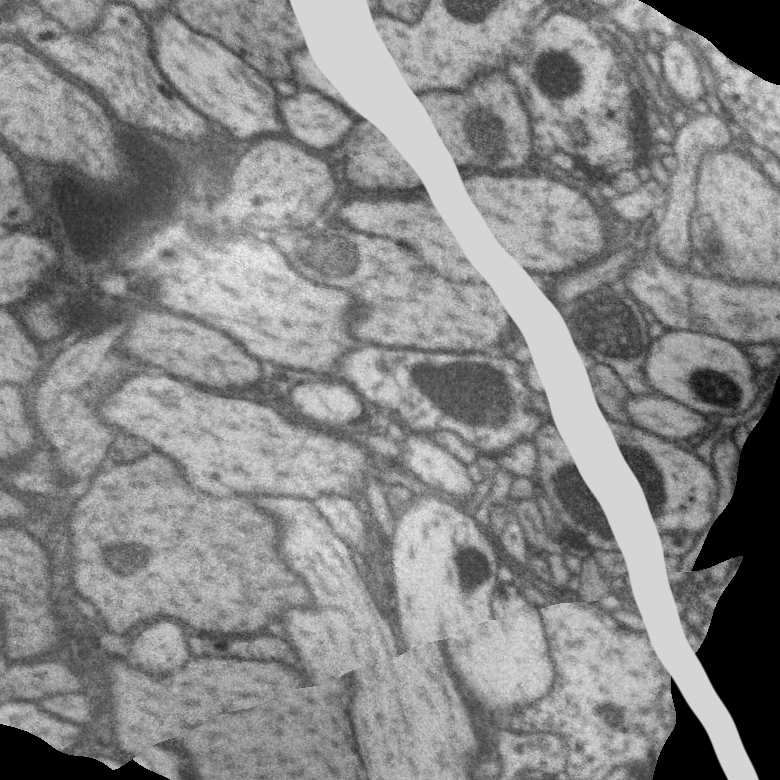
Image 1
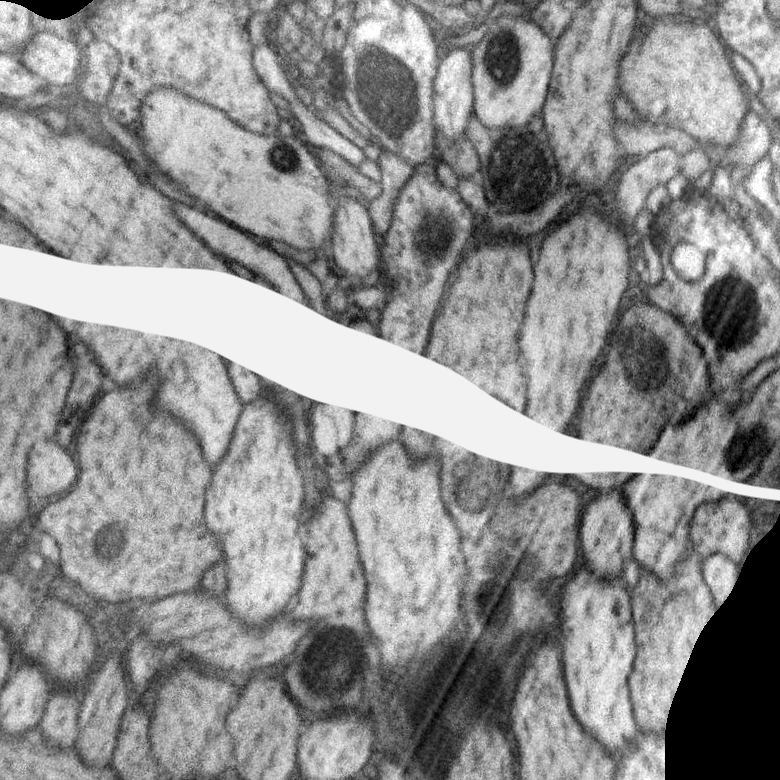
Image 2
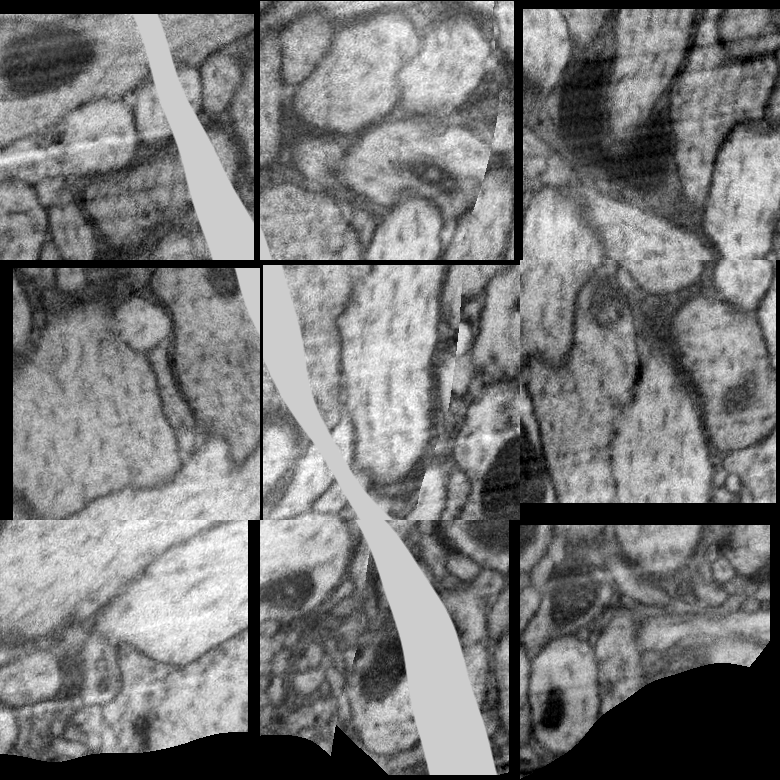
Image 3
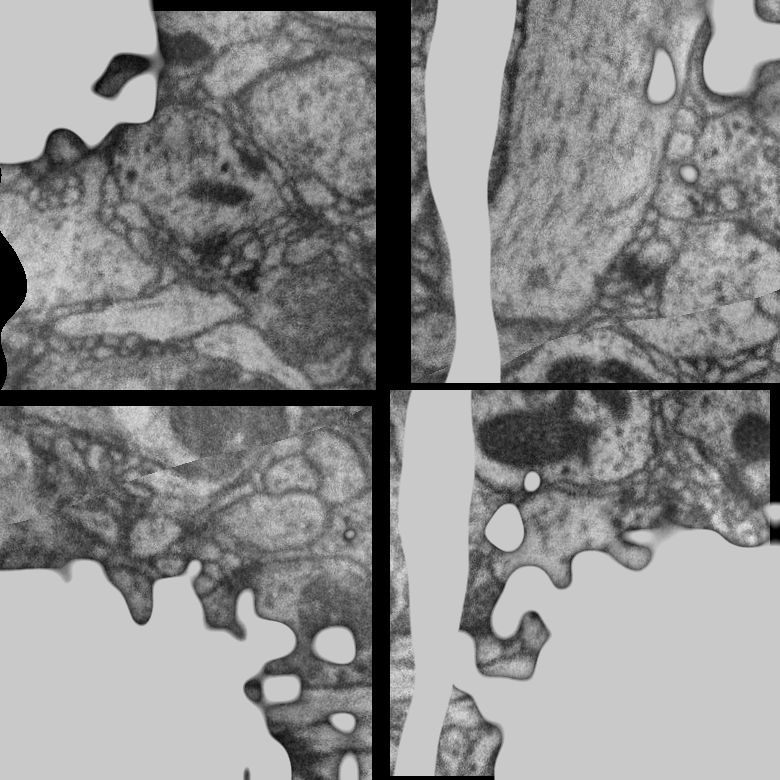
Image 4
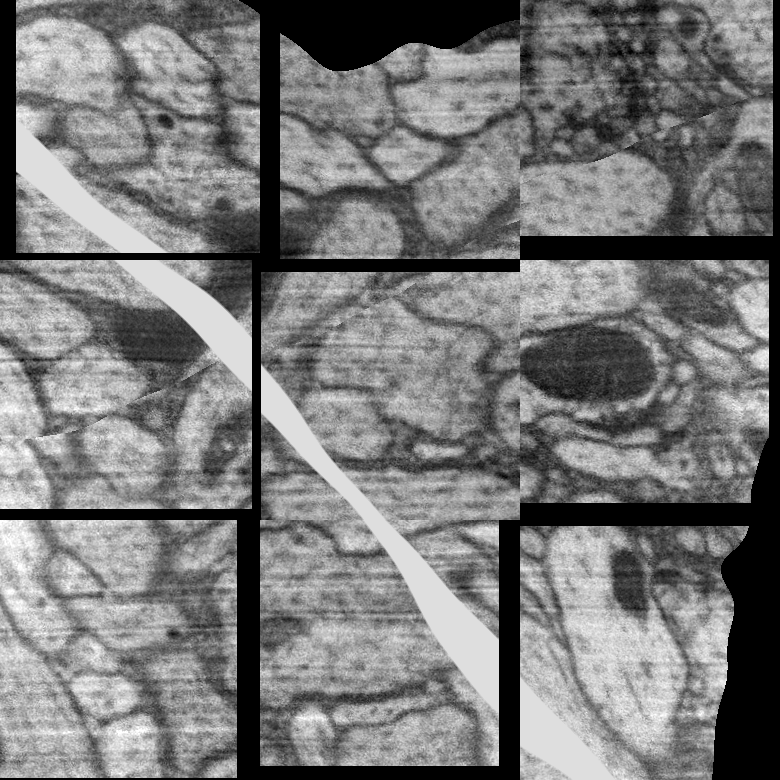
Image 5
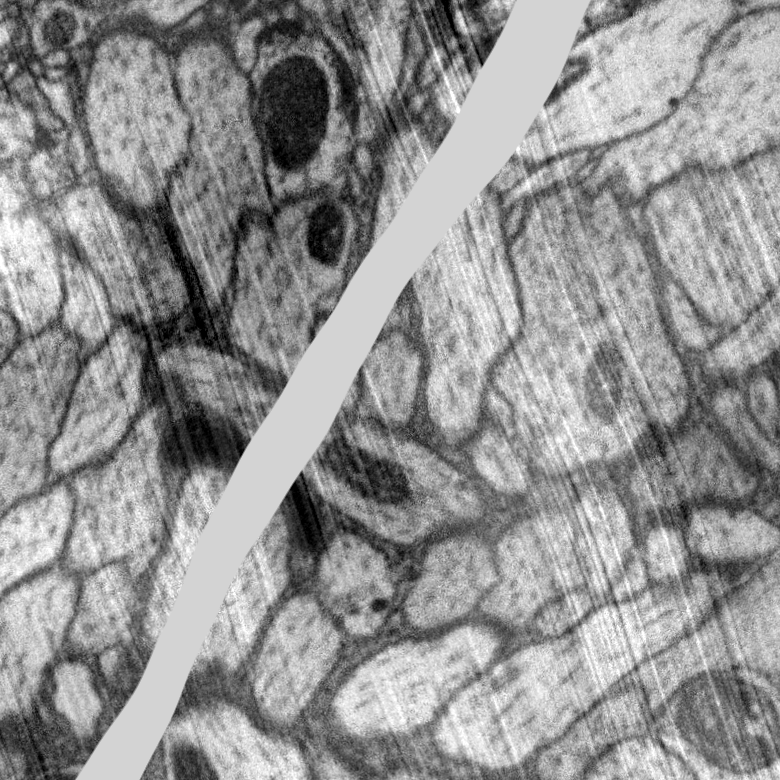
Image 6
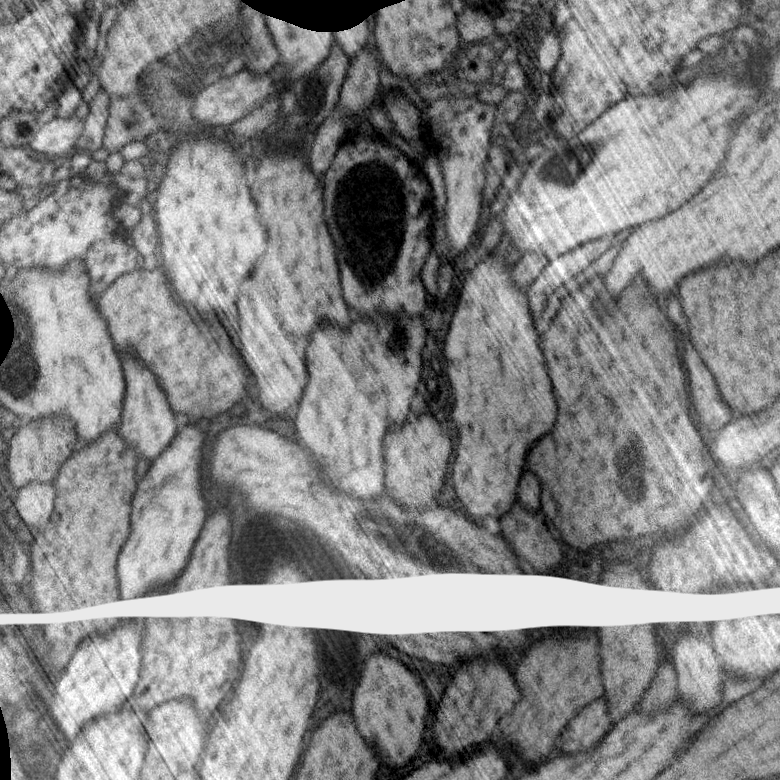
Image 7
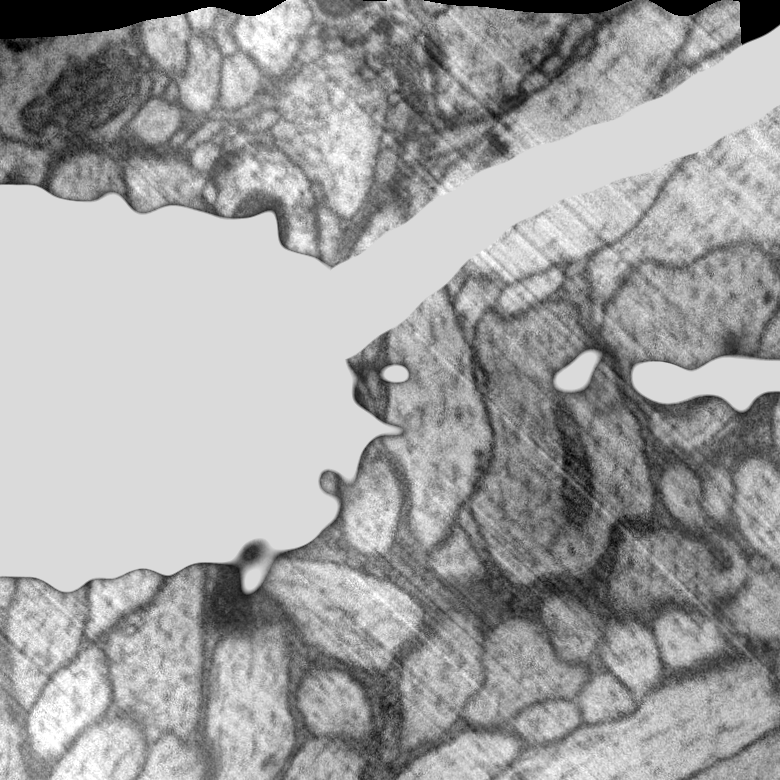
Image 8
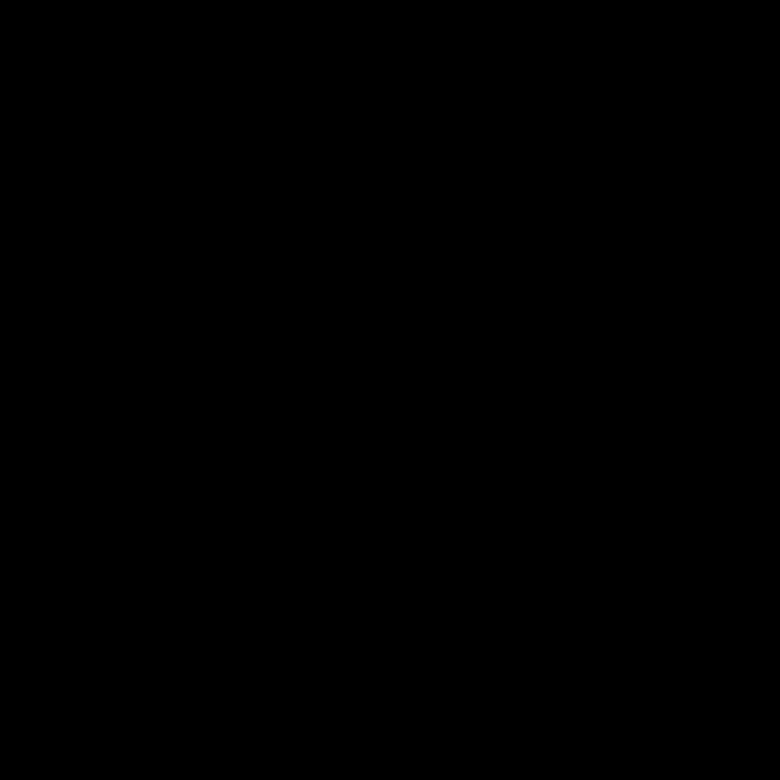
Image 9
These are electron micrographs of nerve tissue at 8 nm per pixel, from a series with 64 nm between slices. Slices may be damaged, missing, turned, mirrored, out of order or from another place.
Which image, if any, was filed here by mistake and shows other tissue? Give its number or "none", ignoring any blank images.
4

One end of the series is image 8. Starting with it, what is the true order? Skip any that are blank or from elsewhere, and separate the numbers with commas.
8, 6, 7, 5, 3, 1, 2

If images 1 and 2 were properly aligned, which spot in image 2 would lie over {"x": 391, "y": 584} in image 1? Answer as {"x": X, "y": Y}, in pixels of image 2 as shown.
{"x": 221, "y": 222}

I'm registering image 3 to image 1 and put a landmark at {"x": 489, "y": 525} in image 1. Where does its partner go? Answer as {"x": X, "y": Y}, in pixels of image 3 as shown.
{"x": 344, "y": 596}

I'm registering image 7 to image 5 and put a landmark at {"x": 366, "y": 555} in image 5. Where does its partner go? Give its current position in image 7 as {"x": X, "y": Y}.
{"x": 552, "y": 411}

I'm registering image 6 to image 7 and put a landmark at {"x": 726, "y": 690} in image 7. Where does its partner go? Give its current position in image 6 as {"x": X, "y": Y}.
{"x": 699, "y": 590}

